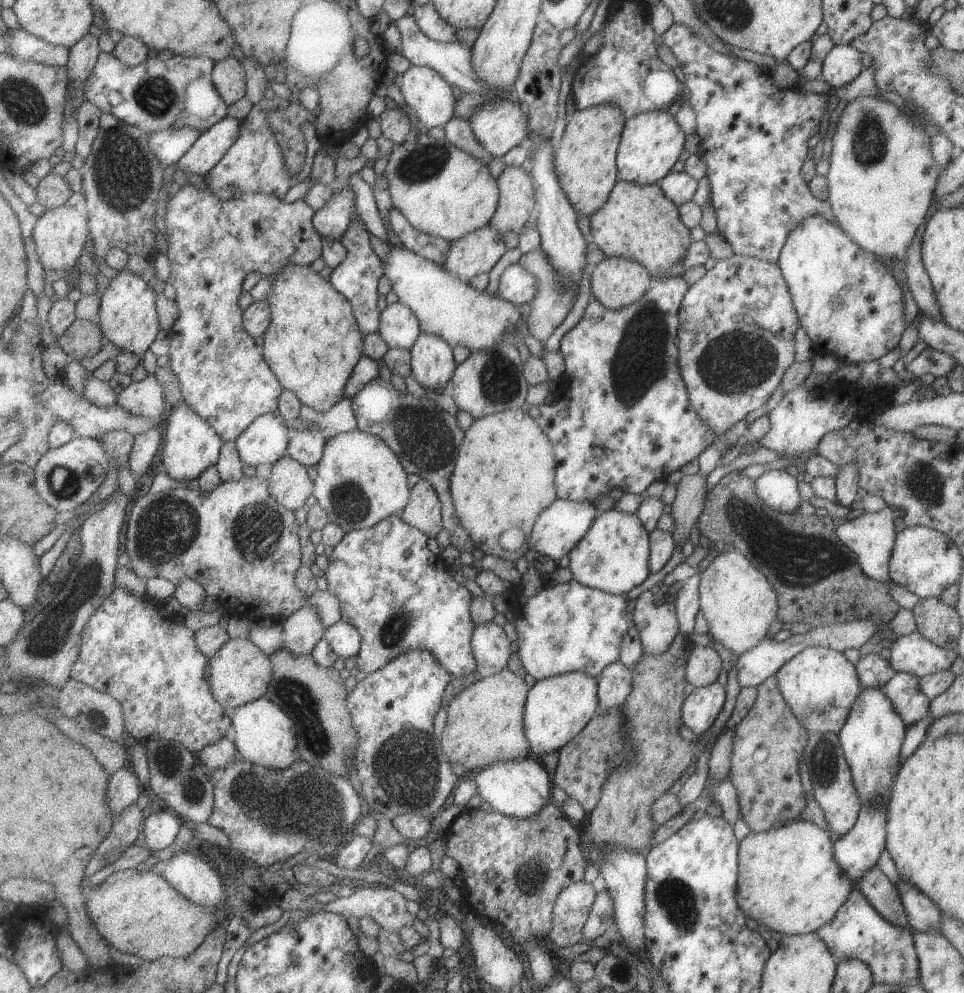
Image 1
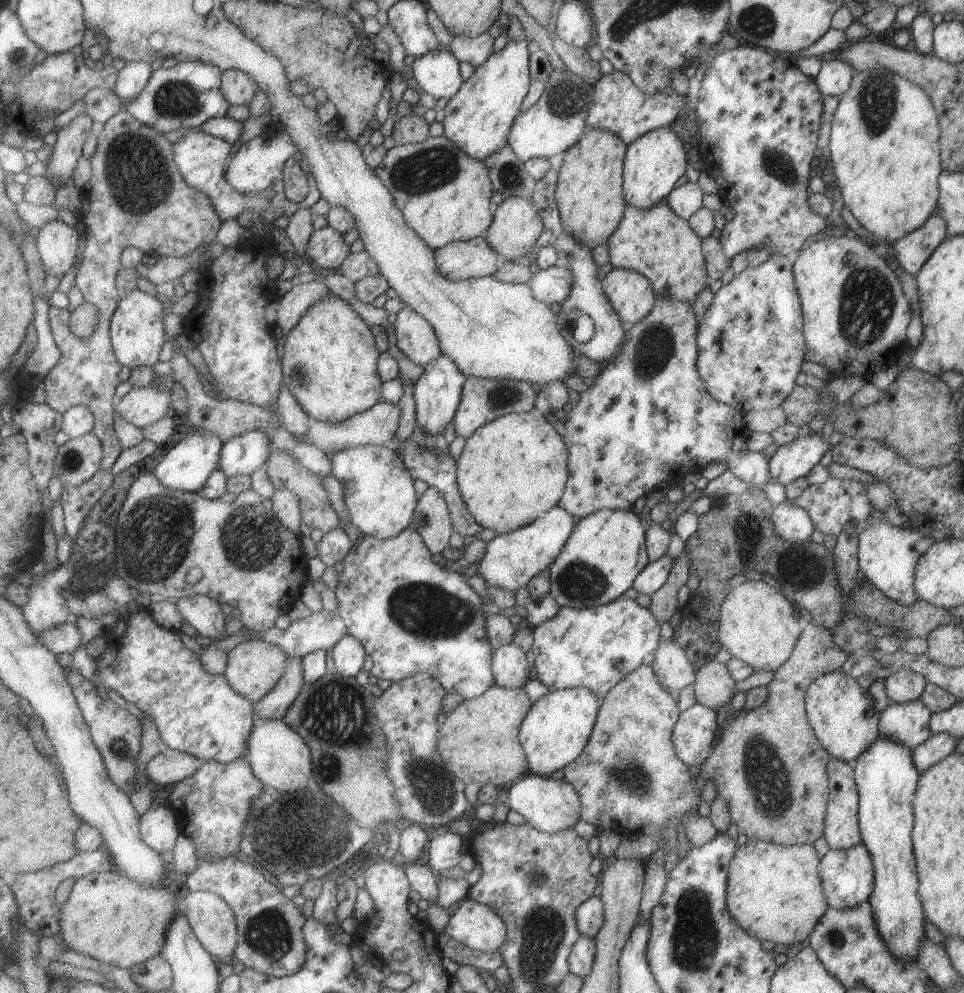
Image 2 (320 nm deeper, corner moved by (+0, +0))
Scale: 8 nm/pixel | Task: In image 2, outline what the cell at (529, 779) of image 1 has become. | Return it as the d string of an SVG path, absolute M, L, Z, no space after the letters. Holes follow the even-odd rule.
M528 772L505 791L508 794L509 809L521 815L525 823L534 830L553 834L573 827L580 820L579 798L567 782L551 780L549 777Z

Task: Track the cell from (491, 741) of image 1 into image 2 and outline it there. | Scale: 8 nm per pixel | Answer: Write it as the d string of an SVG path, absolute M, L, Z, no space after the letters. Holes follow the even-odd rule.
M493 684L481 696L464 699L441 724L437 749L445 769L465 783L493 784L507 790L528 773L527 758L518 742L518 729L531 702L522 688L502 688Z

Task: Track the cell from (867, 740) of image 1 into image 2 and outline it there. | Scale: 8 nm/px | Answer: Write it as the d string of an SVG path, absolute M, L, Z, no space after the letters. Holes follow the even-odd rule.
M877 736L869 744L869 748L865 748L865 752L861 752L855 758L851 766L858 794L858 828L861 843L867 848L873 866L873 891L870 893L868 904L871 904L873 910L875 928L879 936L885 940L885 946L891 950L891 954L897 956L897 960L916 960L921 938L926 936L923 928L925 918L917 898L918 882L911 842L914 822L911 804L919 773L913 765L911 750L905 744L893 742L885 736Z

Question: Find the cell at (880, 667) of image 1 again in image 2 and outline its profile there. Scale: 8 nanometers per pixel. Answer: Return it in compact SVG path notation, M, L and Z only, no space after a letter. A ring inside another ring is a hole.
M903 668L899 672L886 673L883 676L883 684L885 694L892 703L903 703L920 699L926 681L921 673Z

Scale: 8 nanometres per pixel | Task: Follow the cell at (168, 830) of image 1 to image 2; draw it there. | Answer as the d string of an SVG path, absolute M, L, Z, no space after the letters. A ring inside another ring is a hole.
M165 806L140 816L140 832L143 841L159 853L174 851L182 834L176 814Z

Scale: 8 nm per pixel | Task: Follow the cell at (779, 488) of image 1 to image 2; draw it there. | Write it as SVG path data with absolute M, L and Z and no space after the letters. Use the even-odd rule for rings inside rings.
M788 499L772 506L770 520L775 534L787 542L810 540L814 529L807 512L799 506L789 504Z

